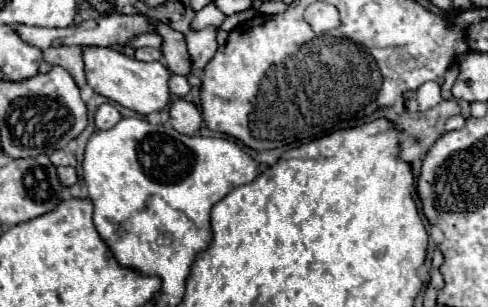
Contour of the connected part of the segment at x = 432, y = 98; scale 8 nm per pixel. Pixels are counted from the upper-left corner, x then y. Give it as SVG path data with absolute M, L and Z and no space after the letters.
M429 81L429 83L423 83L419 89L417 89L417 109L419 111L427 111L431 107L435 107L439 101L441 101L441 89L437 83Z

